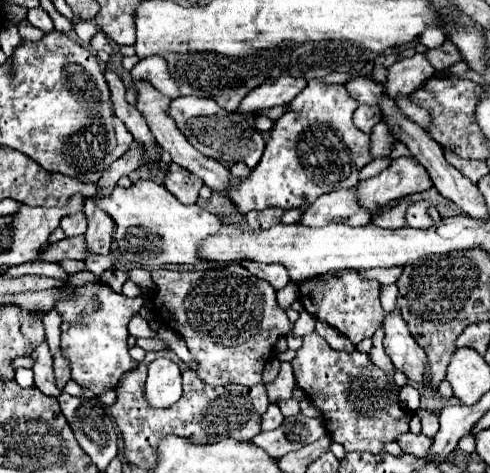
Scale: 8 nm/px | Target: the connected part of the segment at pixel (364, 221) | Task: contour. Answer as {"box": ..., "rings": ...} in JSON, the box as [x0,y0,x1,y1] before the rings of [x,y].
{"box":[300,191,372,227],"rings":[[[332,191],[326,193],[324,197],[318,197],[316,203],[312,203],[304,211],[300,221],[312,227],[322,227],[328,225],[330,221],[344,221],[352,227],[362,227],[368,225],[370,219],[372,217],[368,215],[368,211],[356,205],[354,191]]]}

